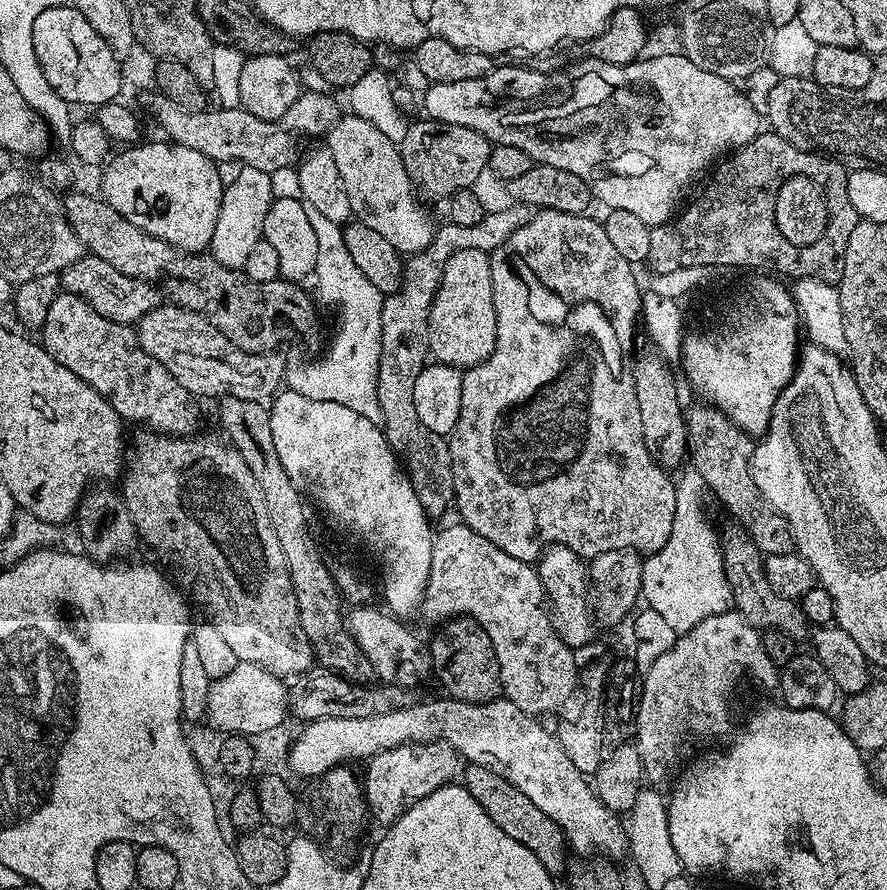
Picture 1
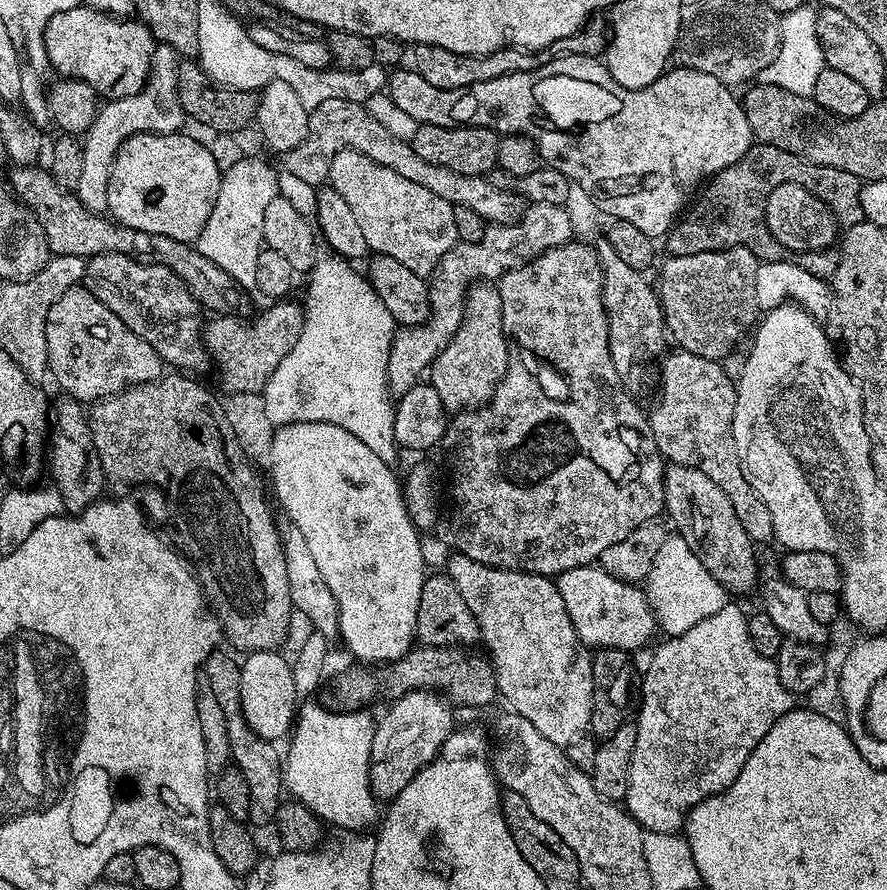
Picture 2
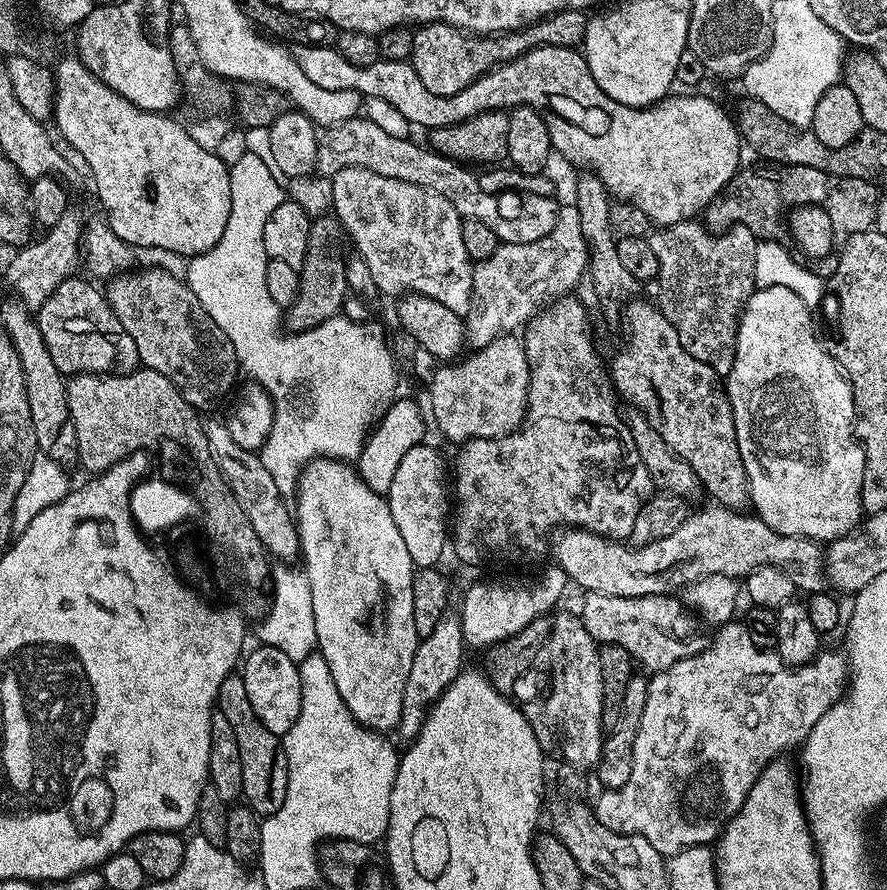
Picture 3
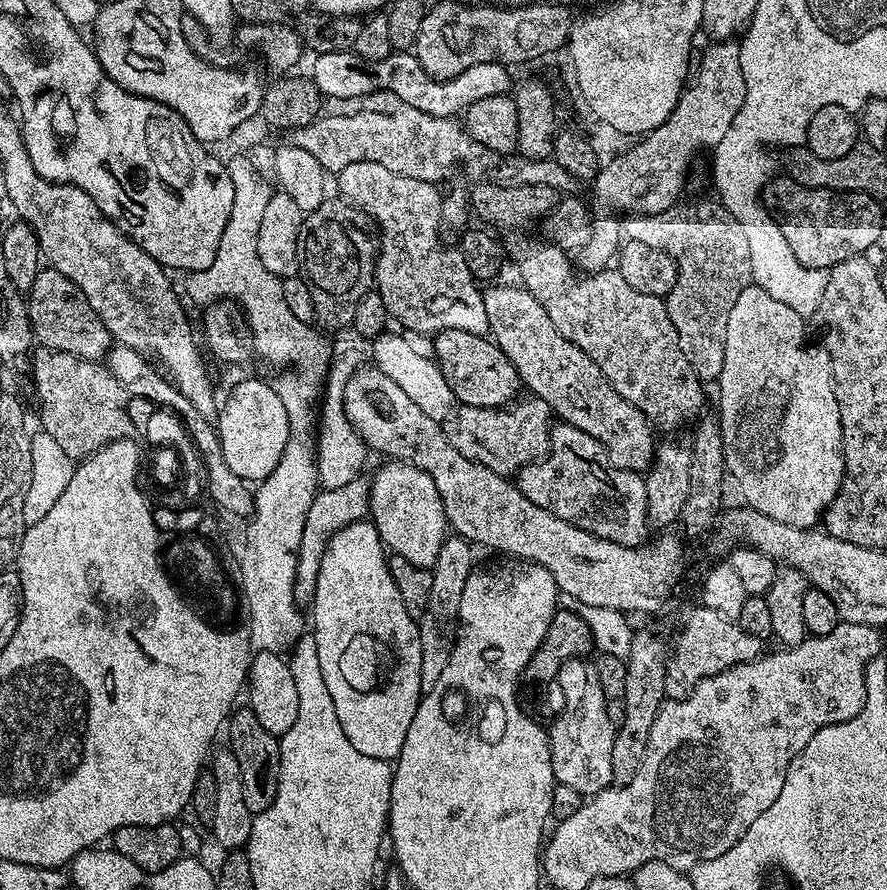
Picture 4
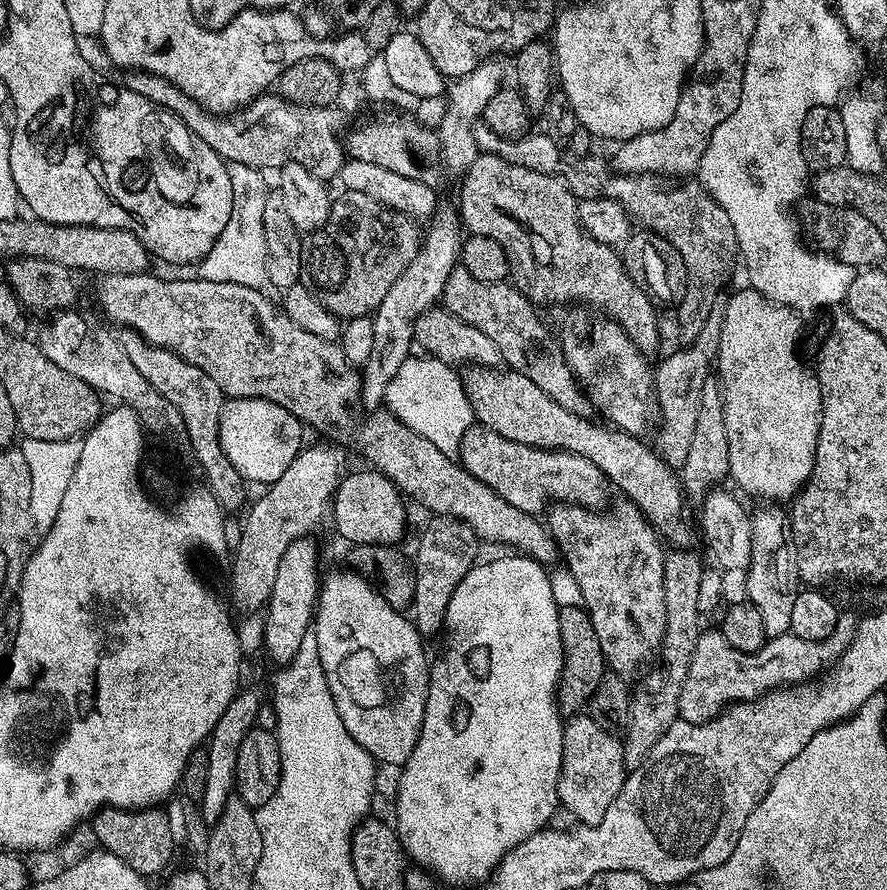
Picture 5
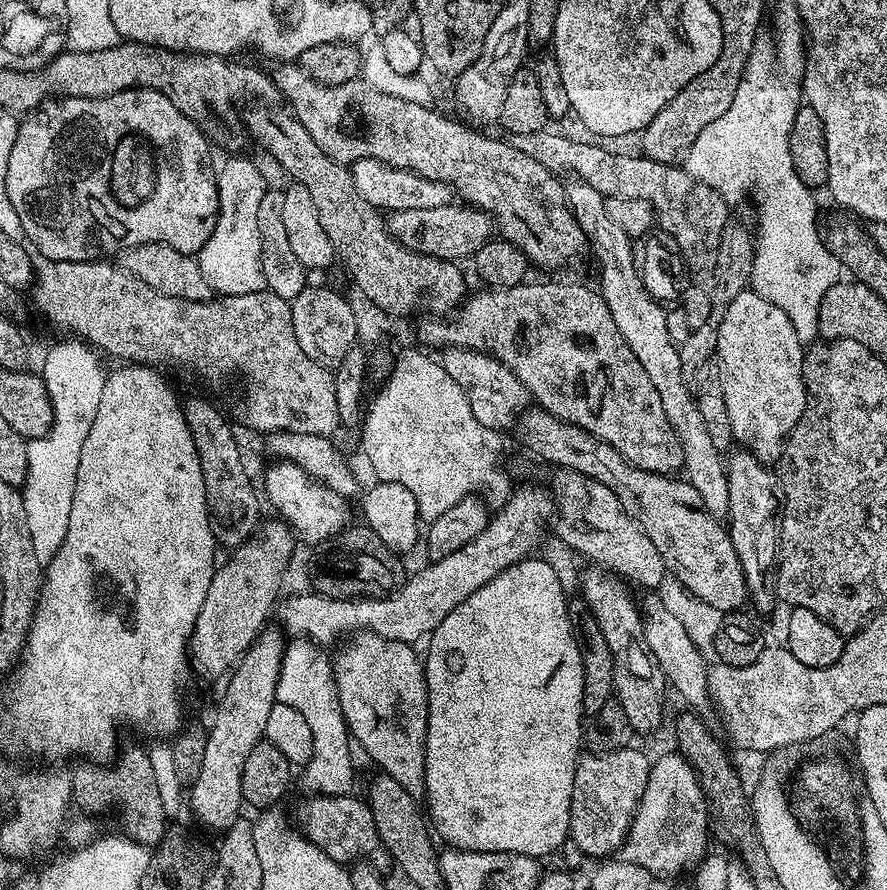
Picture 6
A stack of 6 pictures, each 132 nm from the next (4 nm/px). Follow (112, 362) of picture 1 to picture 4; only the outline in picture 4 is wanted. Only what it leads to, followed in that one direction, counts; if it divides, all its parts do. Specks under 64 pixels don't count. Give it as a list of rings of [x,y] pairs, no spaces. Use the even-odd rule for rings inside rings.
[[[51,266],[41,267],[34,278],[34,286],[27,292],[28,312],[32,335],[41,349],[50,352],[65,352],[81,356],[84,360],[103,361],[107,357],[114,341],[110,330],[94,314],[90,302],[59,270]]]

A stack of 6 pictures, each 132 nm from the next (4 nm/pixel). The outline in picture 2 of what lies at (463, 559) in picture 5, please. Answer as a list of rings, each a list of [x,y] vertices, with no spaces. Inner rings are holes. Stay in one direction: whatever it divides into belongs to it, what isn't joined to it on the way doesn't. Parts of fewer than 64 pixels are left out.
[[[431,690],[408,692],[391,701],[390,707],[392,709],[376,724],[372,739],[372,764],[368,768],[372,792],[380,802],[390,802],[426,765],[437,759],[448,733],[454,728],[453,709]]]

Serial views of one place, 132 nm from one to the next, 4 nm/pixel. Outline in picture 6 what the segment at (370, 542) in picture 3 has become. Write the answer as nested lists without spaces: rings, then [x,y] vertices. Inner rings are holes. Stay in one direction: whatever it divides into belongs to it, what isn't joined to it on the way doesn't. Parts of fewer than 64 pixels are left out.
[[[359,631],[351,637],[352,645],[341,650],[334,656],[332,673],[336,675],[336,689],[338,690],[338,702],[344,715],[344,720],[348,723],[348,730],[351,739],[357,745],[364,747],[364,752],[377,764],[379,771],[385,776],[394,778],[394,782],[402,782],[406,791],[417,798],[424,794],[424,747],[426,746],[426,730],[428,729],[428,687],[424,681],[424,666],[421,657],[416,657],[416,648],[411,644],[403,644],[397,640],[387,640],[373,632]]]

